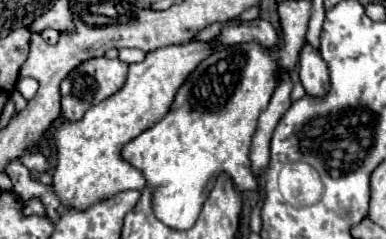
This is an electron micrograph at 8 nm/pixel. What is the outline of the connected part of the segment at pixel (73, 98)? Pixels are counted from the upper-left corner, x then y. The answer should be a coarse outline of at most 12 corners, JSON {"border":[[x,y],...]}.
{"border":[[94,57],[60,83],[62,117],[78,121],[122,89],[128,65]]}

